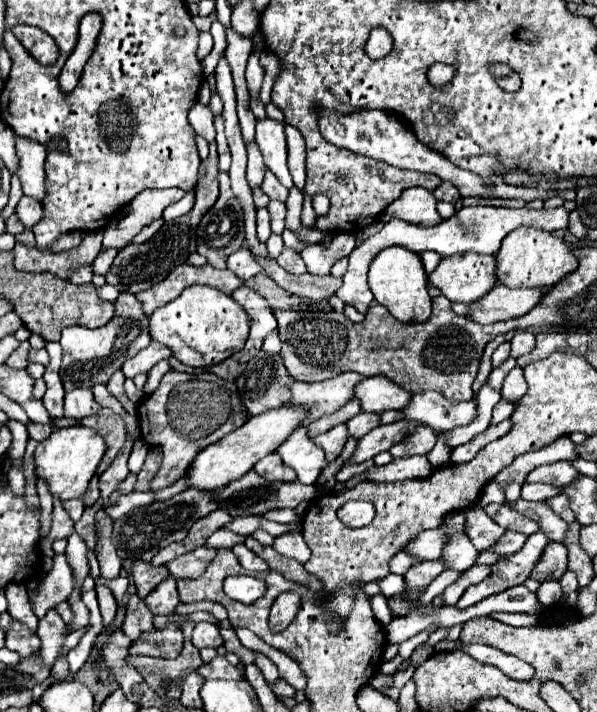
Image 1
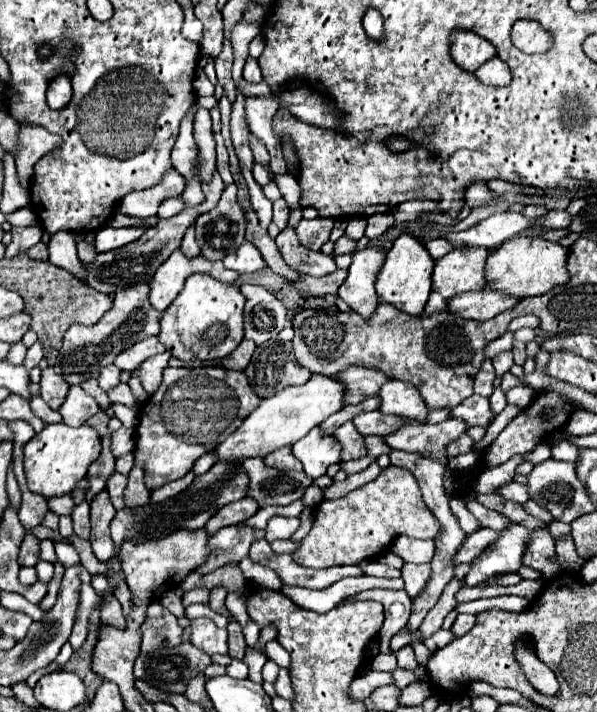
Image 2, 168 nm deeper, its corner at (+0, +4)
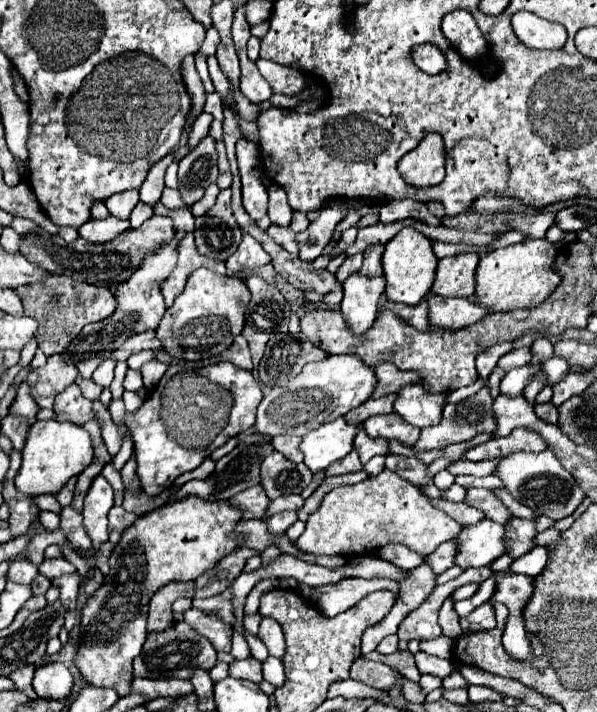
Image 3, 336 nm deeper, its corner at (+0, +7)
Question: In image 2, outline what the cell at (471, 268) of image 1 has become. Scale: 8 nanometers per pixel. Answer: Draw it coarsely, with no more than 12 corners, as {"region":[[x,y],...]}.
{"region":[[486,248],[442,256],[432,288],[444,298],[486,286]]}

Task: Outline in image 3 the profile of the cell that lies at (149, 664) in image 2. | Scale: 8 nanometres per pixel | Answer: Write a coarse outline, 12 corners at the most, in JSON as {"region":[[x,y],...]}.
{"region":[[172,623],[148,635],[134,677],[190,679],[210,671],[216,651]]}

